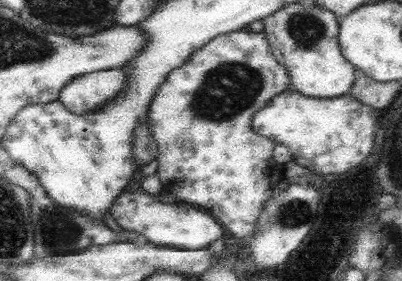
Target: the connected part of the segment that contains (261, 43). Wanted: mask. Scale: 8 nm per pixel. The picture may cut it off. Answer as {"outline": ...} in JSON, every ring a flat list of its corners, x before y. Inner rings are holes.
{"outline":[[241,30,216,35,194,51,182,65,169,71,147,111,147,124,158,144,156,175,162,187,172,192,178,202,191,203,207,211,234,237,246,241,255,232,264,202,277,192,275,185,285,175,284,169,273,160,275,140,254,133,252,118,268,101,289,88,288,70,270,52,270,44,263,32]]}

